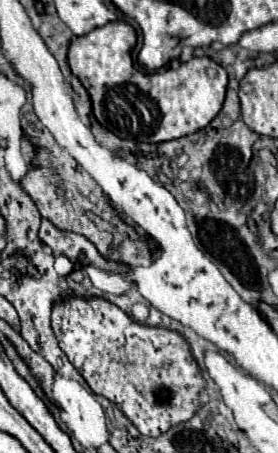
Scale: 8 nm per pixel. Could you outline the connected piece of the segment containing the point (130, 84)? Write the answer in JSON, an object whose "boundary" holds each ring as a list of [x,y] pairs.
{"boundary":[[[110,21],[82,37],[74,37],[70,43],[68,65],[72,73],[80,79],[80,83],[86,87],[86,91],[90,93],[94,117],[98,119],[98,123],[122,139],[134,139],[144,143],[172,141],[204,129],[218,115],[225,100],[228,74],[224,67],[212,61],[210,57],[193,57],[183,62],[177,69],[165,68],[150,75],[134,69],[132,55],[130,55],[134,43],[136,43],[136,31],[126,21]]]}

